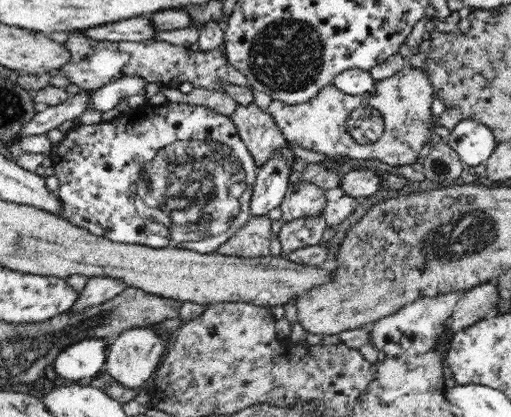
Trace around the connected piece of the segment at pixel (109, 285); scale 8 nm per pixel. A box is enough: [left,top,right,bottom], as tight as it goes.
[68,277,127,315]

